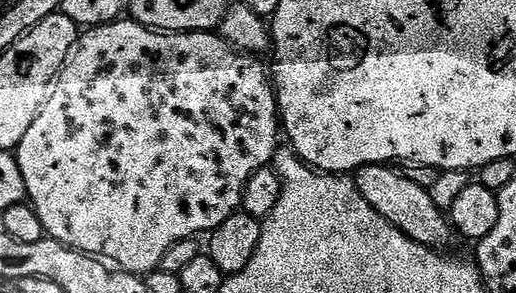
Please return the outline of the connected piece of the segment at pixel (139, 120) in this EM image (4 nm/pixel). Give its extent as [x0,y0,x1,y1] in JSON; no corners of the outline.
[16,18,280,277]

